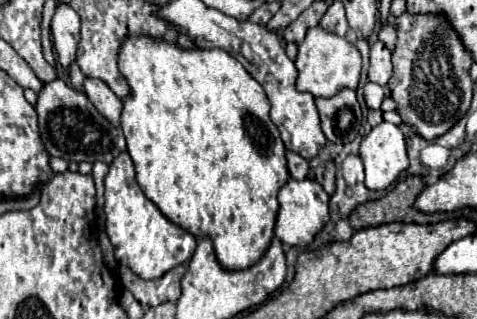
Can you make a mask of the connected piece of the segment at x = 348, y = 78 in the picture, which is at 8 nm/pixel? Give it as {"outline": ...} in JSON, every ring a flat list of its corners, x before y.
{"outline":[[316,26,308,30,302,44,298,44,298,54,294,58,294,66,298,70,296,78,296,90,310,92,316,98,332,98,342,88,356,90,360,82,360,70,362,70,362,58,354,44,350,44,346,38,338,34,330,34,324,28]]}

